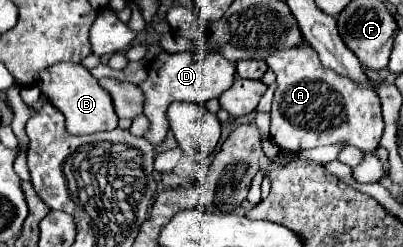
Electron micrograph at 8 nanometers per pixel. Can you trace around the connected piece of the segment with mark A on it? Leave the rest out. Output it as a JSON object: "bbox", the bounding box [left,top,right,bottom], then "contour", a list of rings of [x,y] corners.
{"bbox":[265,47,385,183],"contour":[[[293,47],[293,49],[285,49],[285,51],[275,51],[265,61],[271,67],[271,71],[277,75],[277,89],[275,89],[273,107],[271,107],[271,139],[273,139],[273,143],[279,145],[281,149],[293,151],[293,153],[299,153],[303,149],[321,147],[321,145],[335,145],[335,143],[355,145],[371,155],[365,155],[361,165],[352,168],[353,177],[361,183],[379,181],[383,177],[385,169],[381,167],[373,149],[377,149],[377,145],[381,141],[385,123],[381,117],[381,103],[379,103],[377,93],[367,87],[357,87],[347,77],[341,77],[335,71],[323,67],[323,63],[319,63],[319,55],[315,55],[315,51],[311,51],[311,47]]]}

